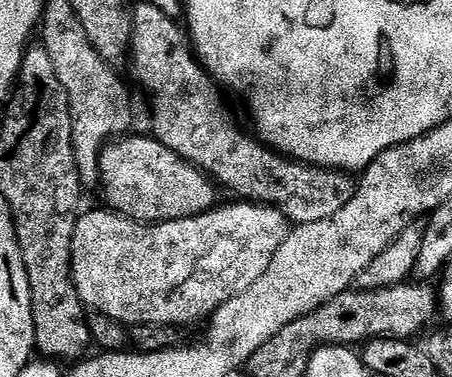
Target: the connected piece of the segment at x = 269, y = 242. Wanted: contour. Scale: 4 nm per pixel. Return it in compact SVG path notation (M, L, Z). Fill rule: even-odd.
M233 201L230 207L218 205L211 211L204 211L195 217L183 217L179 221L163 221L162 223L137 223L133 219L128 219L126 215L119 215L112 209L105 211L89 211L78 218L75 225L75 237L73 238L73 284L82 303L90 312L106 314L107 317L114 318L115 321L124 325L136 325L138 323L158 323L159 325L171 325L188 329L192 323L208 320L231 297L243 293L243 289L251 289L263 273L267 273L267 265L271 265L271 257L283 245L283 241L289 235L291 224L286 219L284 213L277 207L267 207L263 203L246 203L244 201Z

